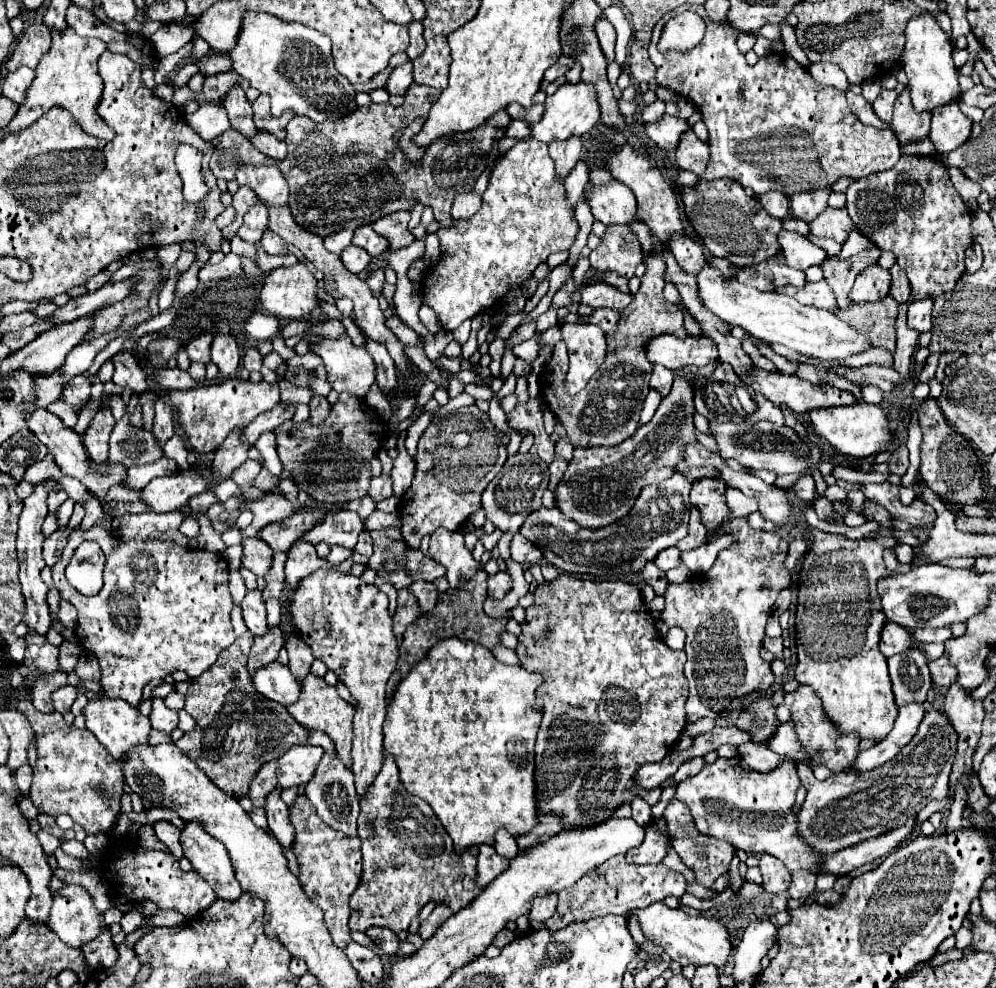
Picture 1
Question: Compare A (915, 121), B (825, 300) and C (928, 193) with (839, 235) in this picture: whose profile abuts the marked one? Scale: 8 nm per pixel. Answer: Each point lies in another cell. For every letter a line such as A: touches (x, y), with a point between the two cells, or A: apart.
A: apart
B: apart
C: touches (850, 217)

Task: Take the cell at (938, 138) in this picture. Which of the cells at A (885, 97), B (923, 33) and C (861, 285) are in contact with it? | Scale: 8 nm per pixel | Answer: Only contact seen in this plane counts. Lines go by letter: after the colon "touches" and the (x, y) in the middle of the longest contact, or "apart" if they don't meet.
A: apart
B: touches (943, 105)
C: apart

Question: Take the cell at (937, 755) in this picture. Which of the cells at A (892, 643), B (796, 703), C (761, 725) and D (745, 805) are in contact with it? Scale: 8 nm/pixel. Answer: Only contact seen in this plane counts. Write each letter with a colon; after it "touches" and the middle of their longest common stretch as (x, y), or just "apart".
A: apart
B: touches (800, 744)
C: touches (771, 735)
D: touches (802, 838)

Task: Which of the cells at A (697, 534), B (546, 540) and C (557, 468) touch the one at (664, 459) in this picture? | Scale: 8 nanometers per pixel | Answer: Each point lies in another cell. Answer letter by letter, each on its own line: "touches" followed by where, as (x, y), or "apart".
A: apart
B: touches (634, 502)
C: touches (562, 478)

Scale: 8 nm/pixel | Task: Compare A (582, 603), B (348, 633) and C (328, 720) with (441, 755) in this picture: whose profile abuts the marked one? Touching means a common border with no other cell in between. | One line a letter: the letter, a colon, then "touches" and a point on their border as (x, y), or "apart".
A: touches (537, 732)
B: touches (382, 724)
C: apart

